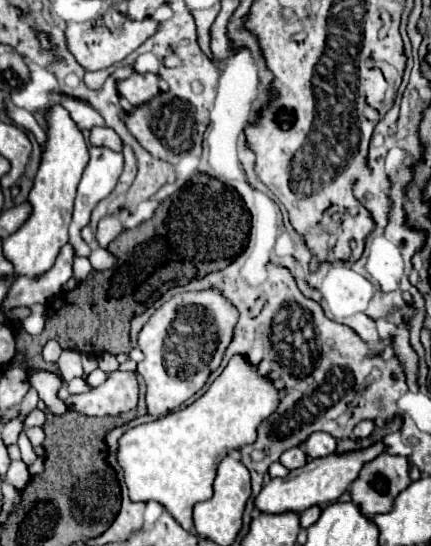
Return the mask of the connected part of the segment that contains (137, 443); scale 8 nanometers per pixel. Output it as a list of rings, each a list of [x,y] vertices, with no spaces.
[[[233,356],[223,370],[223,374],[207,388],[207,392],[197,398],[193,404],[179,406],[163,416],[151,416],[150,420],[141,426],[127,430],[119,438],[117,446],[117,462],[123,468],[123,482],[129,488],[131,502],[159,502],[179,524],[183,530],[193,530],[191,510],[193,504],[211,498],[213,494],[213,480],[219,462],[231,452],[245,444],[255,442],[257,426],[275,412],[279,404],[279,392],[273,388],[271,380],[259,374],[257,366],[251,366],[243,356]]]

